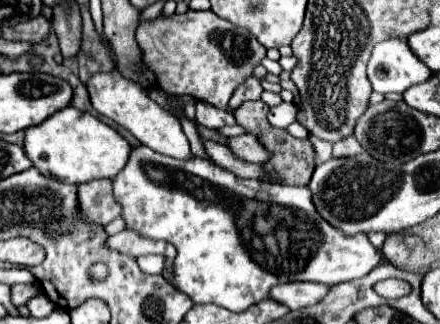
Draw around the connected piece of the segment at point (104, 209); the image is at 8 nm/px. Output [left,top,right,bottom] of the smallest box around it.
[79,180,121,224]

